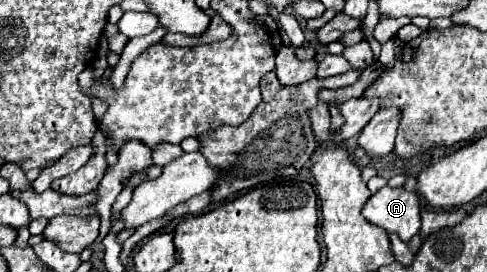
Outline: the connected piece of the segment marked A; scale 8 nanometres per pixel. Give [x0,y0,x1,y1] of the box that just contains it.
[363,186,421,242]

